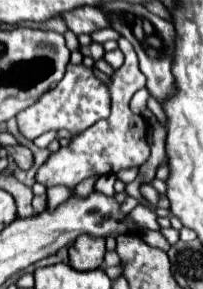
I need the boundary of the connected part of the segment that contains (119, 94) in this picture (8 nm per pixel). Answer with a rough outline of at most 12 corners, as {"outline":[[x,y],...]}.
{"outline":[[134,47],[112,75],[112,113],[38,169],[46,189],[140,167],[146,121],[128,107],[146,87]]}

